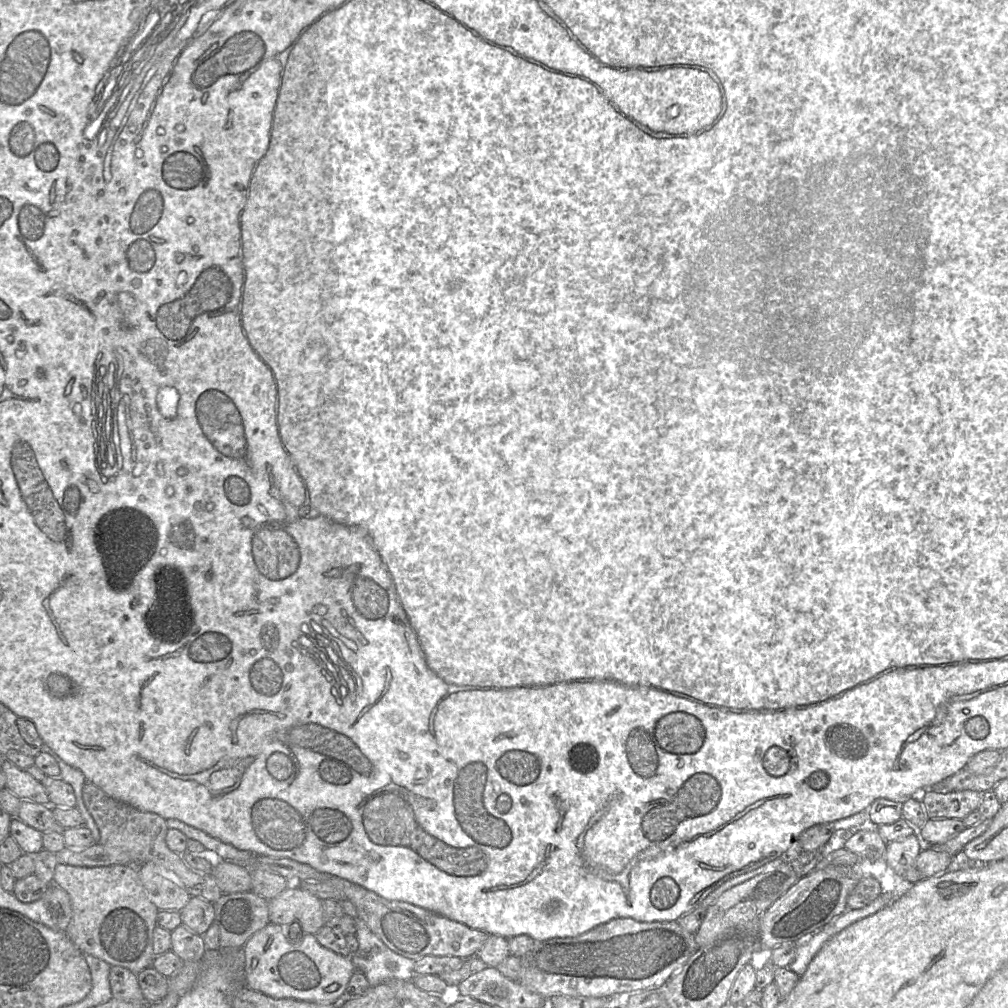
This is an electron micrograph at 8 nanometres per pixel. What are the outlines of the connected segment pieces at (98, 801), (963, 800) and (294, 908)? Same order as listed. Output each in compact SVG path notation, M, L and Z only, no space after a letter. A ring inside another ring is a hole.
M86 781L82 791L84 804L100 832L99 844L121 848L134 859L134 865L146 862L159 865L166 871L169 879L183 887L191 897L200 897L215 903L222 896L223 893L211 874L193 871L183 862L181 855L168 848L165 841L168 827L163 817L116 801L91 782Z
M929 788L922 791L920 800L929 819L963 820L979 807L982 795L982 792L974 790L939 793Z
M295 884L290 885L275 898L269 900L268 908L270 923L279 925L299 924L303 931L302 938L305 934L315 935L325 925L322 901Z

